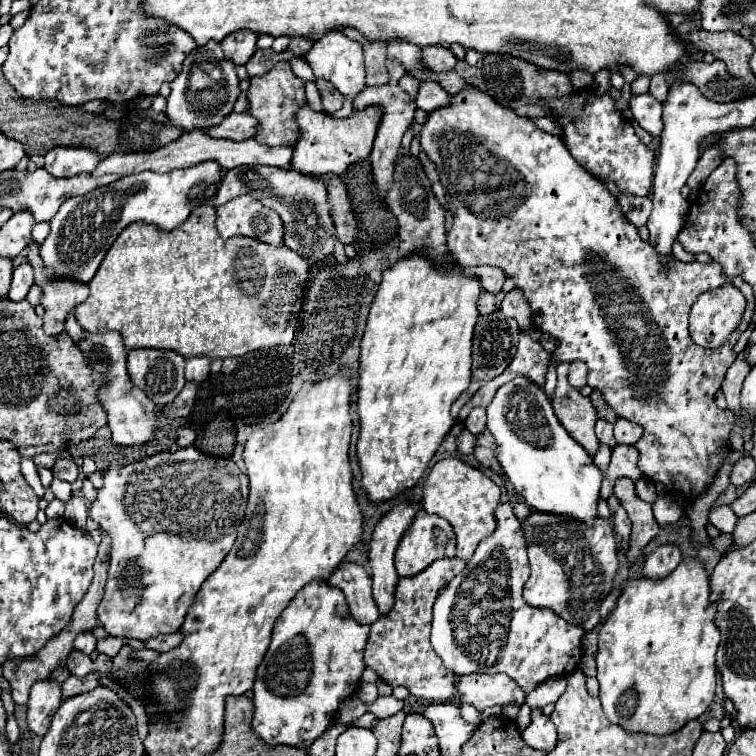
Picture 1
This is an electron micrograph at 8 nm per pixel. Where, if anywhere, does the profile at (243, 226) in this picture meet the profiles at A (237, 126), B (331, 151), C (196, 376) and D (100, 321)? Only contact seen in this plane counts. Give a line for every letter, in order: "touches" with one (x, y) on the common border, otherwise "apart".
A: apart
B: apart
C: apart
D: touches (241, 235)

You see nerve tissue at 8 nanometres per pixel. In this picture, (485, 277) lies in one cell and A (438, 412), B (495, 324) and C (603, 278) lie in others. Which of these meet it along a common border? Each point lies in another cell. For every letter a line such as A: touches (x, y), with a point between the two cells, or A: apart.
A: touches (472, 276)
B: apart
C: touches (488, 265)

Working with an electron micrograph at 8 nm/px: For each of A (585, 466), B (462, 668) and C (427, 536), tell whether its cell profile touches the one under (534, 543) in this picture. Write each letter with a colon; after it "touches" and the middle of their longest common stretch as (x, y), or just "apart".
A: touches (566, 517)
B: touches (526, 582)
C: apart

